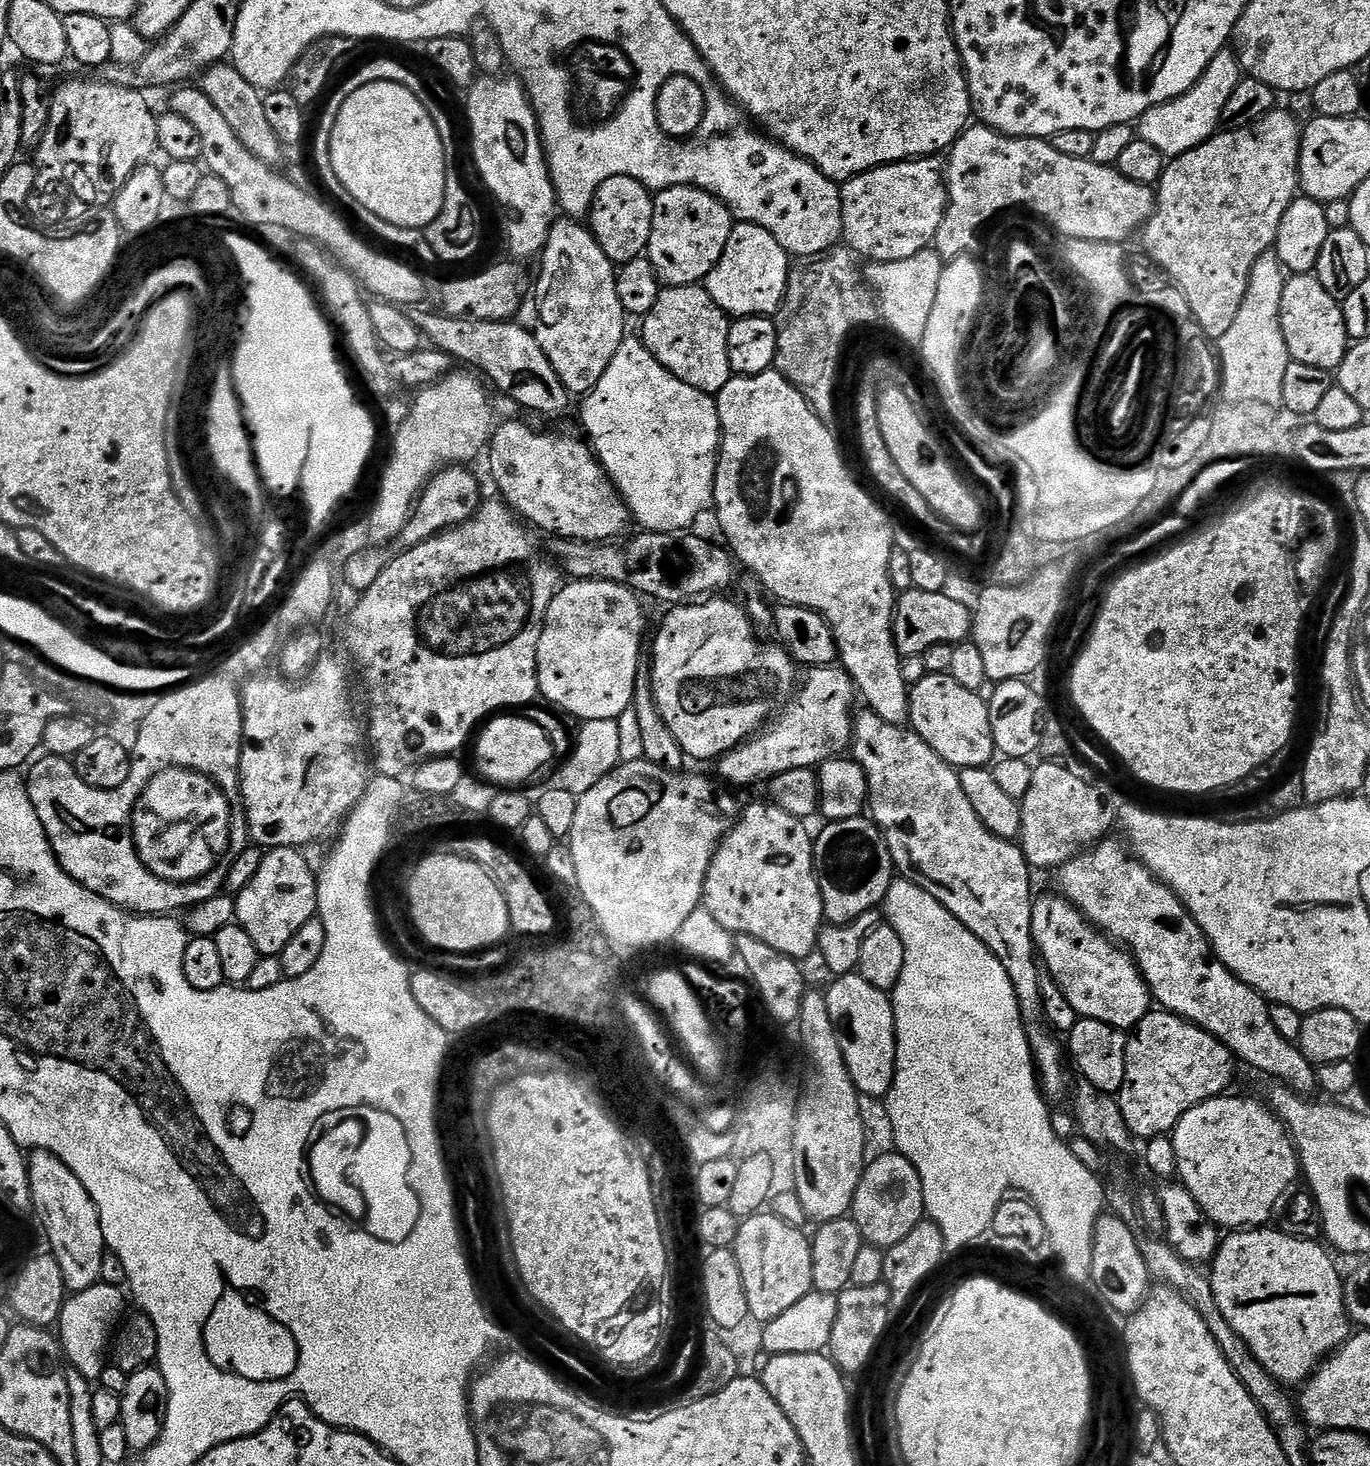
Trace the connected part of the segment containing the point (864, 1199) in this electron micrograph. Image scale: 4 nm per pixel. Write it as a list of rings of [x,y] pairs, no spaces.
[[[897,1151],[867,1165],[854,1194],[850,1216],[858,1222],[858,1230],[862,1230],[865,1241],[876,1248],[887,1250],[902,1242],[926,1216],[922,1182],[916,1167]]]

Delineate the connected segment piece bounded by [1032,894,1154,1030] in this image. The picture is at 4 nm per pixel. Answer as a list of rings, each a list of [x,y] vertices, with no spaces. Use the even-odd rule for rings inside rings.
[[[1059,894],[1044,896],[1032,906],[1032,937],[1043,967],[1061,988],[1080,1018],[1131,1030],[1142,1022],[1154,1001],[1140,967],[1121,945],[1089,924],[1076,905]]]

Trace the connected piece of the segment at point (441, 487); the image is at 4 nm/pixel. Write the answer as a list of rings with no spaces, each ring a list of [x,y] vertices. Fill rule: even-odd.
[[[449,466],[441,468],[426,487],[421,491],[412,513],[412,519],[401,530],[400,535],[391,541],[390,548],[393,553],[399,554],[406,548],[412,548],[422,540],[437,536],[446,528],[455,528],[457,524],[465,524],[475,514],[482,503],[480,486],[475,476],[467,472],[464,466]]]

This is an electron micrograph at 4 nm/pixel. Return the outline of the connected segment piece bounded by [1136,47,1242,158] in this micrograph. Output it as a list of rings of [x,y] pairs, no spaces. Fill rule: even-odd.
[[[1229,47],[1222,49],[1210,62],[1210,66],[1186,94],[1168,103],[1152,107],[1140,117],[1136,132],[1150,146],[1155,146],[1166,158],[1175,158],[1192,149],[1216,134],[1219,129],[1221,112],[1226,101],[1234,92],[1234,86],[1242,79],[1242,69],[1235,56],[1235,51]]]

